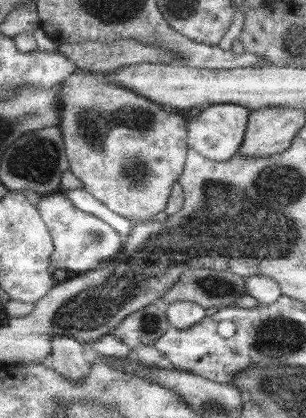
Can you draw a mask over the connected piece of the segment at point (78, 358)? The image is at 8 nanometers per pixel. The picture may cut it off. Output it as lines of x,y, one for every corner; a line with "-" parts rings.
55,334
49,338
51,341
51,355
49,366
63,374
71,384
83,382
91,365
83,357
84,345
75,338
67,335

